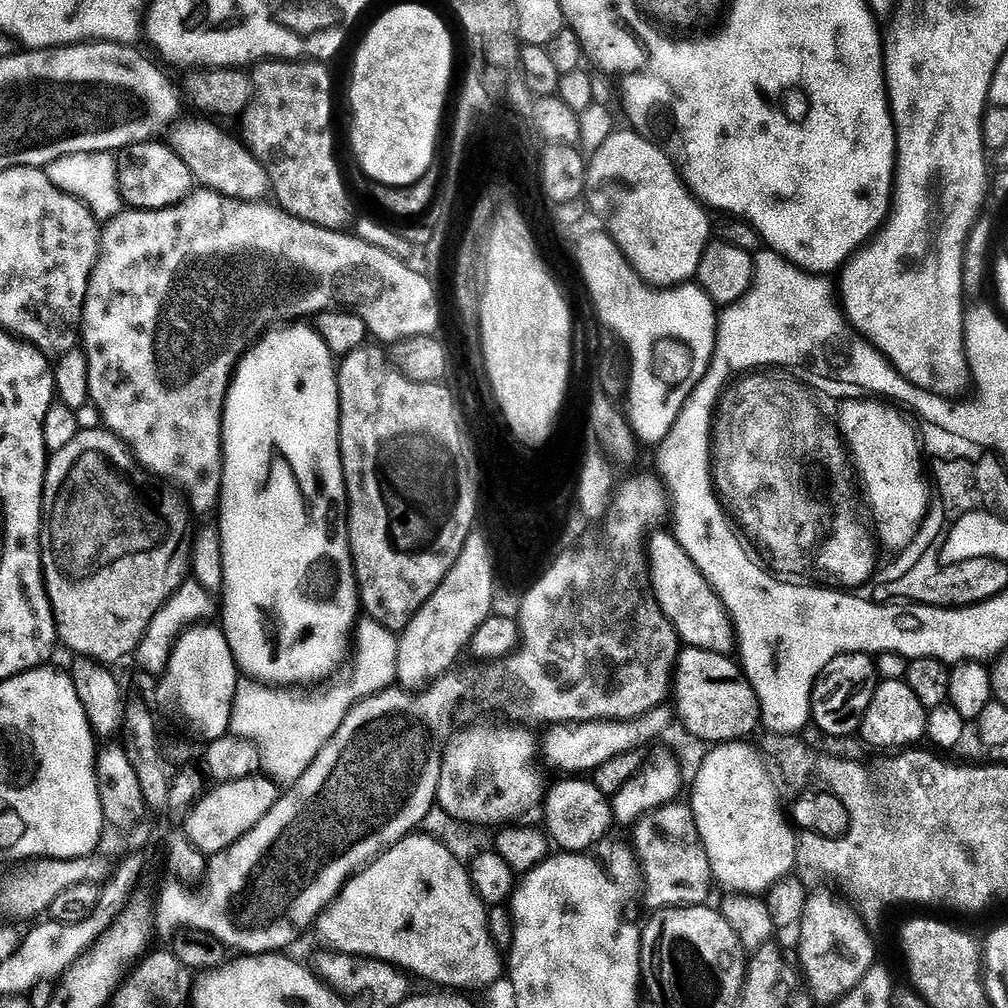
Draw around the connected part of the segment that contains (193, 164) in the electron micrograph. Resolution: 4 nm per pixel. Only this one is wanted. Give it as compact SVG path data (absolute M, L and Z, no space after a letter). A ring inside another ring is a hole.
M184 120L172 132L170 147L186 162L193 181L209 192L217 192L231 200L260 202L272 192L266 170L239 139L226 136L216 125L198 120ZM240 143L240 144L239 144Z

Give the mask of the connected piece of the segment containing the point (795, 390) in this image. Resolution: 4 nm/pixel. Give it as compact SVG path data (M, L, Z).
M772 370L769 376L760 376L764 374L744 374L736 385L729 387L727 391L720 396L718 407L714 415L714 476L720 484L736 499L735 511L738 514L760 514L758 520L750 527L744 528L742 535L746 538L760 536L760 540L772 548L772 556L776 558L776 564L786 570L786 580L796 584L804 590L813 590L818 592L829 592L834 596L840 596L840 588L862 588L862 580L868 576L870 566L872 566L872 554L868 552L868 538L866 532L856 524L852 518L852 496L848 490L848 482L842 476L842 460L846 460L846 450L848 450L848 440L840 438L834 434L834 430L826 424L826 418L816 402L816 398L804 390L800 378L795 370Z

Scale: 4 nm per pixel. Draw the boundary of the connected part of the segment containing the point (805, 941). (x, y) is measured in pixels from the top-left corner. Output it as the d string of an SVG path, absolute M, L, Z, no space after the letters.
M816 890L809 895L806 910L798 925L800 932L800 968L804 971L806 991L817 1005L835 1005L877 963L874 936L850 909L839 902L827 890Z

